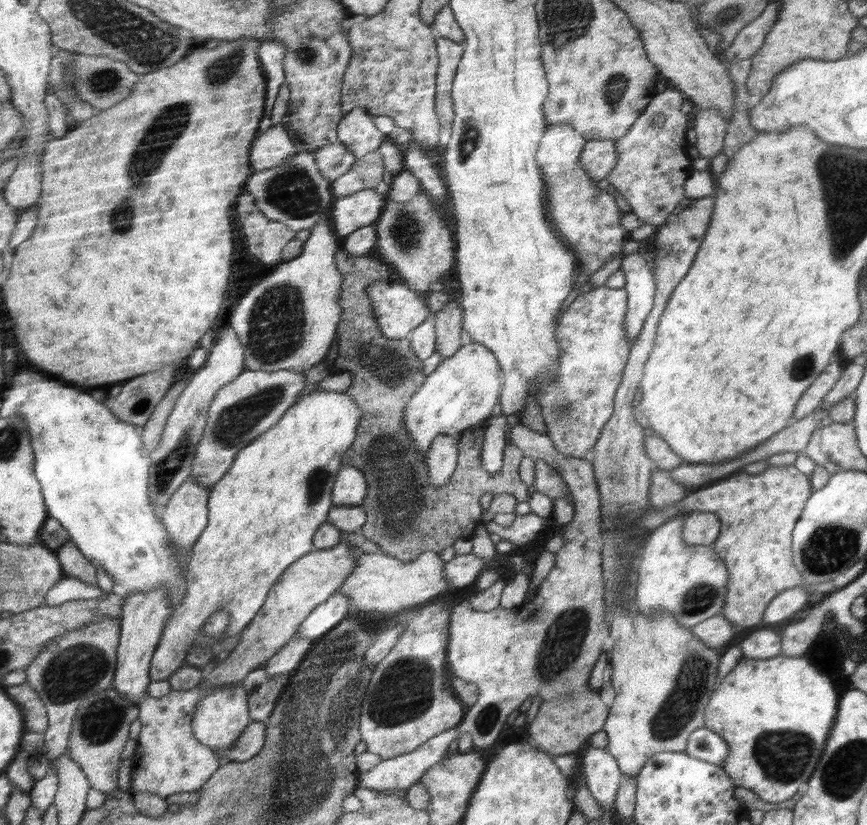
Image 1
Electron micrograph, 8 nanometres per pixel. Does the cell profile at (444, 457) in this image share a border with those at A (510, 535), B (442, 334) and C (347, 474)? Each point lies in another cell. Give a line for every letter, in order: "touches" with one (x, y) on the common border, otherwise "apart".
A: apart
B: apart
C: apart

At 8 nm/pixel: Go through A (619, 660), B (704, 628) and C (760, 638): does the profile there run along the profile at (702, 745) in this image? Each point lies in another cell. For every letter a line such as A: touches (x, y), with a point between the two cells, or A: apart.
A: touches (689, 735)
B: apart
C: apart

